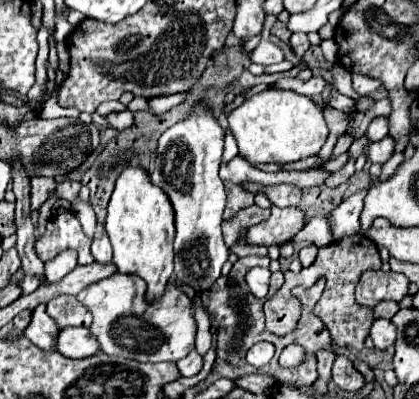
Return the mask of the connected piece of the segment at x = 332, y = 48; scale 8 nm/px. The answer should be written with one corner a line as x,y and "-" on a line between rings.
322,40
320,48
322,48
322,54
324,54
324,58
326,58
328,62
336,62
336,60
338,60
338,58
336,58
338,46
336,46
334,40

